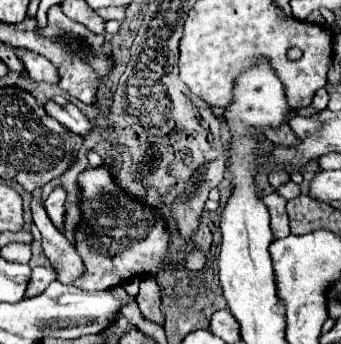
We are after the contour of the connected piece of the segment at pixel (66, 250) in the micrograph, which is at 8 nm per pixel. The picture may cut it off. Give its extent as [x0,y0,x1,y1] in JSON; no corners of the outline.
[31,198,83,286]

